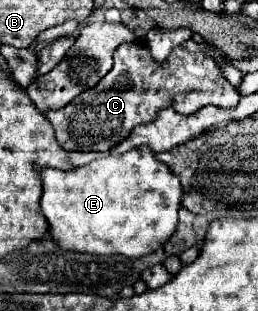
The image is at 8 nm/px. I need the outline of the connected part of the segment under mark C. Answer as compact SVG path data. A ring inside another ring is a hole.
M132 42L116 50L114 68L94 88L82 92L64 108L46 112L46 118L52 122L56 140L64 150L108 152L128 138L134 126L152 122L162 108L172 106L176 112L188 116L208 104L236 106L236 102L240 102L240 94L224 80L210 56L202 52L190 54L178 46L166 64L160 66L144 42ZM174 98L180 102L174 102Z

